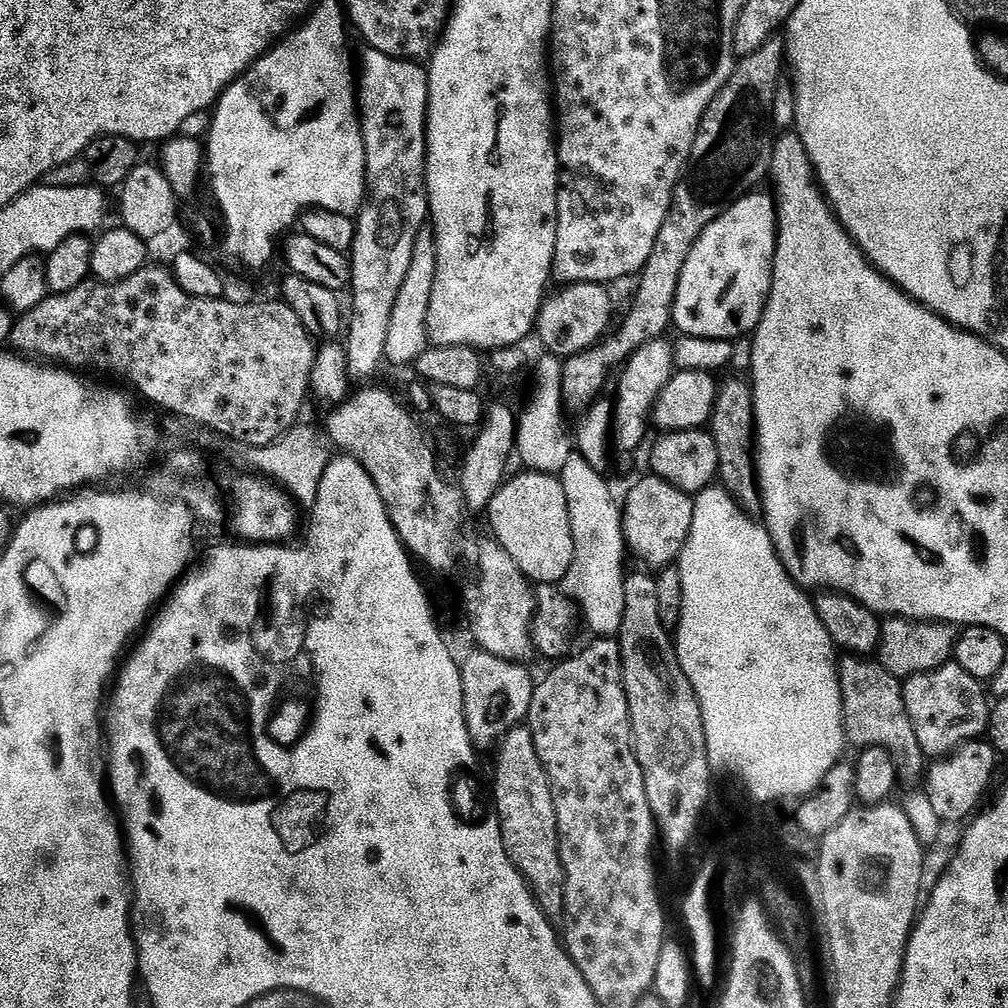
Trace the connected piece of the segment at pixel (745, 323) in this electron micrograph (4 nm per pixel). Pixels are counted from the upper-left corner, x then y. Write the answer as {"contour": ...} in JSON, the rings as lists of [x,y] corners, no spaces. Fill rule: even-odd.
{"contour":[[[752,190],[739,200],[733,200],[713,224],[706,226],[682,266],[676,297],[672,300],[672,324],[677,328],[675,331],[685,336],[733,342],[739,341],[739,336],[747,337],[755,333],[760,315],[768,303],[768,291],[772,288],[772,259],[775,253],[776,208],[773,197],[763,196],[760,190]]]}

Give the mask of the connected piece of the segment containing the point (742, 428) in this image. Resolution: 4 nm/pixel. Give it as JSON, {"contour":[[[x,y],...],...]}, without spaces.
{"contour":[[[747,379],[719,381],[710,431],[714,438],[714,446],[718,446],[719,483],[731,494],[742,511],[749,514],[759,513],[761,506],[758,484],[754,479],[754,464],[750,459],[750,441],[754,436],[752,386]]]}

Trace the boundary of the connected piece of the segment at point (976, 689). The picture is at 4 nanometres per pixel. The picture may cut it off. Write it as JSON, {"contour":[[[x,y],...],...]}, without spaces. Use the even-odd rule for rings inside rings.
{"contour":[[[954,662],[946,663],[938,670],[930,670],[926,674],[912,676],[903,681],[903,686],[906,714],[910,714],[910,726],[914,726],[914,734],[918,734],[918,746],[922,746],[925,757],[951,756],[966,742],[979,740],[987,733],[990,700],[986,695],[985,685],[975,680],[970,674],[966,674],[966,670],[959,668]]]}

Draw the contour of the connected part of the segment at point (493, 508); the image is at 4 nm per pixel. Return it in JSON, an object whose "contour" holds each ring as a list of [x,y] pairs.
{"contour":[[[520,470],[516,477],[505,479],[494,494],[486,509],[488,524],[492,527],[491,535],[496,543],[510,554],[510,558],[518,564],[518,570],[537,585],[559,585],[566,578],[576,553],[574,538],[570,530],[570,518],[566,510],[566,496],[562,494],[562,486],[556,476],[547,476],[541,472]]]}

